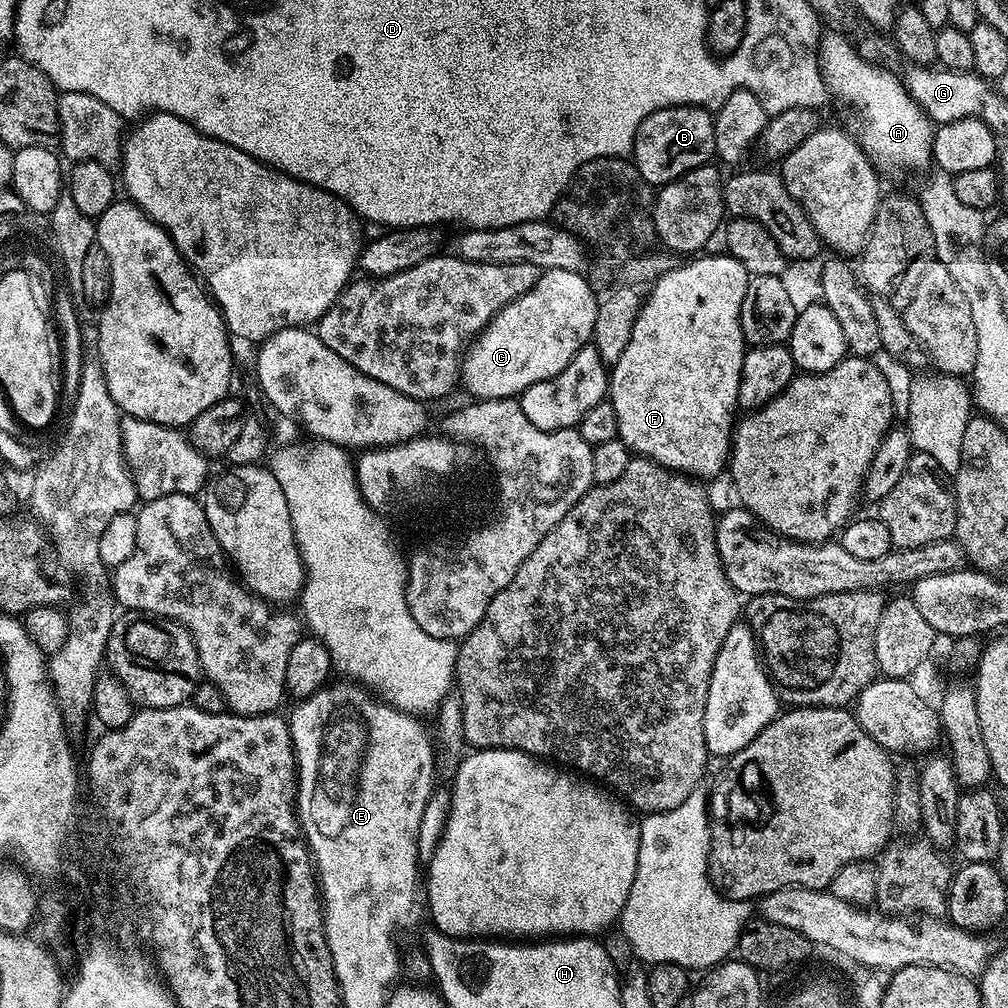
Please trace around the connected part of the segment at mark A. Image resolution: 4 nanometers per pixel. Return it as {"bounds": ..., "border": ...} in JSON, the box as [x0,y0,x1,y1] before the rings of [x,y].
{"bounds":[820,30,934,173],"border":[[[828,30],[820,37],[820,73],[828,86],[831,99],[841,100],[849,104],[856,111],[856,128],[854,135],[860,144],[860,149],[868,155],[868,160],[881,173],[892,172],[895,168],[924,168],[927,169],[933,163],[932,138],[934,125],[927,114],[920,109],[918,102],[910,98],[910,94],[904,88],[903,81],[888,72],[887,67],[871,64],[870,61],[861,58],[856,51],[855,43],[843,36],[843,31]]]}

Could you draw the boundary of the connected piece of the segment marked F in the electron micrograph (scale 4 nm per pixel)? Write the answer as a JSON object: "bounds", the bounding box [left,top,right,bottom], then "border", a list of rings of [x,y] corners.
{"bounds":[610,254,749,478],"border":[[[700,254],[692,260],[689,264],[684,264],[679,268],[679,266],[674,266],[665,273],[660,279],[656,280],[655,283],[651,285],[652,293],[646,296],[643,301],[640,313],[638,314],[638,322],[634,322],[634,334],[630,334],[630,343],[626,345],[626,350],[622,354],[622,358],[610,368],[610,399],[614,410],[618,410],[618,439],[625,444],[629,450],[632,451],[637,456],[647,456],[648,459],[658,462],[664,468],[670,468],[674,472],[683,472],[684,475],[693,478],[705,478],[704,476],[716,476],[720,471],[725,471],[726,465],[730,460],[730,453],[732,451],[732,434],[734,431],[734,419],[732,420],[732,415],[738,412],[738,386],[740,385],[740,375],[742,374],[742,362],[744,361],[744,354],[746,351],[746,345],[744,343],[744,335],[742,334],[742,322],[740,321],[740,315],[742,314],[742,298],[746,298],[746,286],[749,282],[749,274],[746,270],[746,266],[742,266],[742,262],[738,262],[734,257],[721,254],[721,256],[704,256],[708,254]]]}

